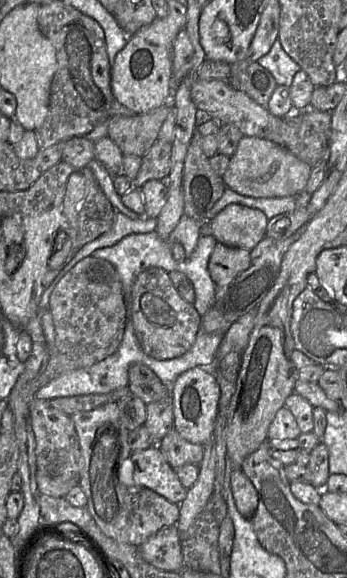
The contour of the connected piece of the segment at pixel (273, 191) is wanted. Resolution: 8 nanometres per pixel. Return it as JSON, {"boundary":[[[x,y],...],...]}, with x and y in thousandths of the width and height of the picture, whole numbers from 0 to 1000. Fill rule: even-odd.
{"boundary":[[[700,235],[677,265],[660,273],[657,289],[643,303],[643,315],[651,325],[671,329],[697,339],[723,343],[798,343],[856,339],[882,325],[893,308],[899,289],[856,273],[833,260],[749,237]]]}

